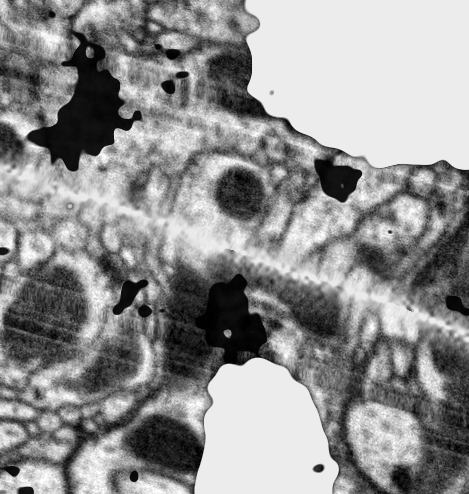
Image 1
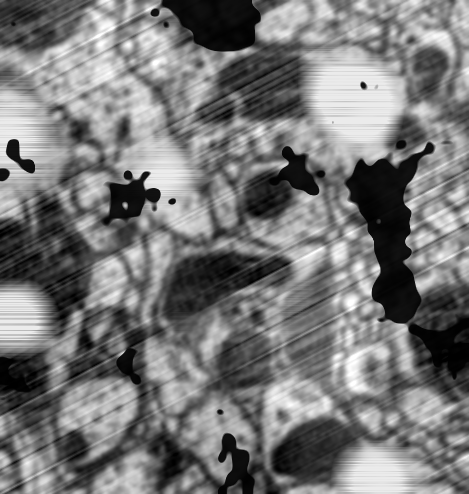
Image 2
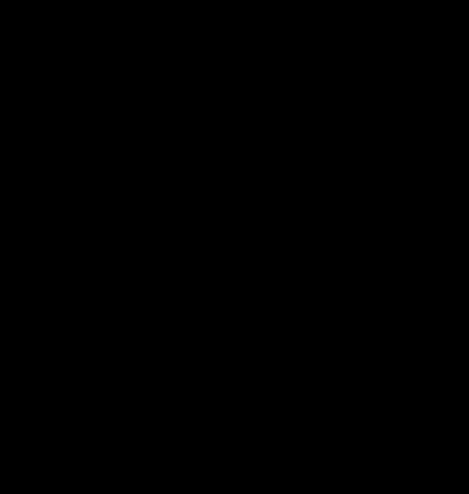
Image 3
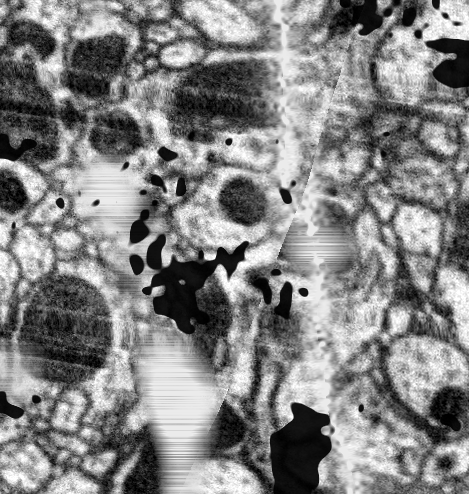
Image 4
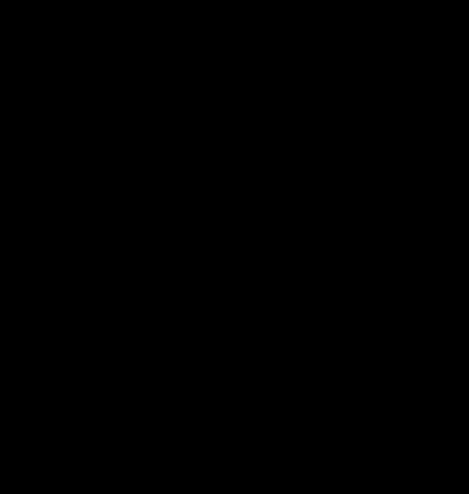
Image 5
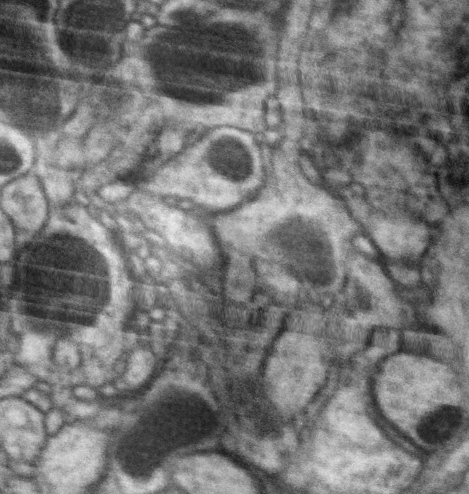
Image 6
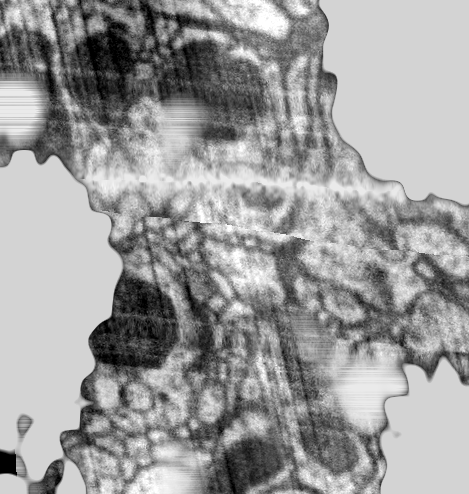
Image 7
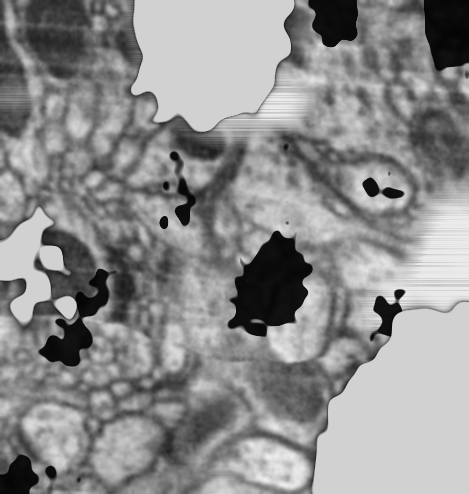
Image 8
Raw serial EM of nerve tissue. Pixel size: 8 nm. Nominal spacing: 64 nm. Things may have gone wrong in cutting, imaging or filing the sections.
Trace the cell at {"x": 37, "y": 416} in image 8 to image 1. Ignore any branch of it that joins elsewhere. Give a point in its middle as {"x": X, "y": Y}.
{"x": 1, "y": 435}

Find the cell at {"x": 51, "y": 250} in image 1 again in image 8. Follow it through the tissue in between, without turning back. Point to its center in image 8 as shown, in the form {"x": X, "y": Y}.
{"x": 4, "y": 199}

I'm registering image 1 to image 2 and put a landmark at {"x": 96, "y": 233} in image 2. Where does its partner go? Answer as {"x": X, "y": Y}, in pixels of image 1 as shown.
{"x": 401, "y": 258}

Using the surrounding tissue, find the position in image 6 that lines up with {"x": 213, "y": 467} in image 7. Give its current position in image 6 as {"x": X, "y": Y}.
{"x": 138, "y": 427}

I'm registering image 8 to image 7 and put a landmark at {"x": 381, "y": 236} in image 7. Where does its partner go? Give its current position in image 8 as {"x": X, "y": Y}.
{"x": 325, "y": 179}

